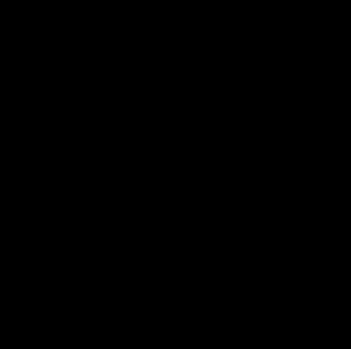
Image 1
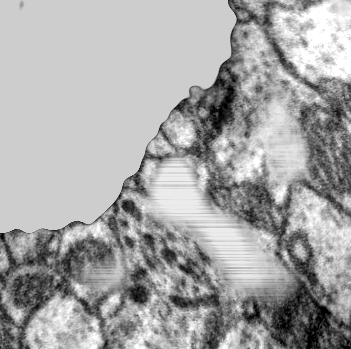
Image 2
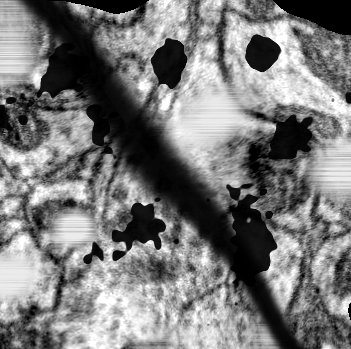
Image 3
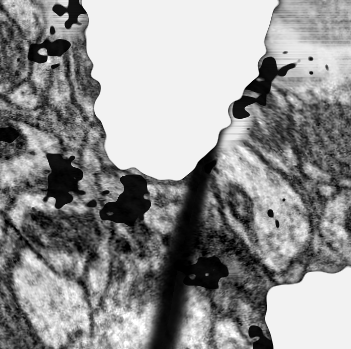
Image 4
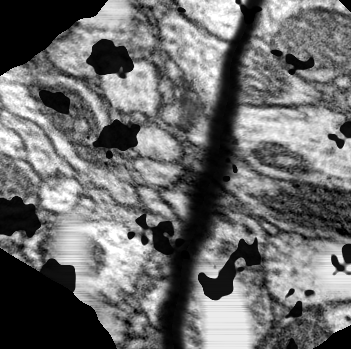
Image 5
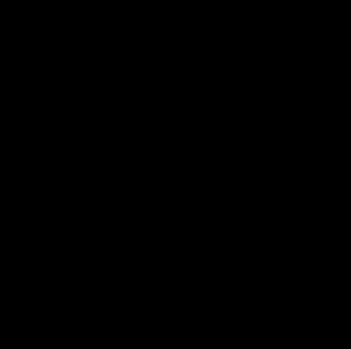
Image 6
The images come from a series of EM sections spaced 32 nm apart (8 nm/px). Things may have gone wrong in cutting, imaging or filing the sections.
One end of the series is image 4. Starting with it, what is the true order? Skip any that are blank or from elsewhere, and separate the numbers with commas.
4, 3, 5, 2

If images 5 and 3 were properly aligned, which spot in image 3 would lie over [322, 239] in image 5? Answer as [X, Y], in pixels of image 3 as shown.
[247, 312]

